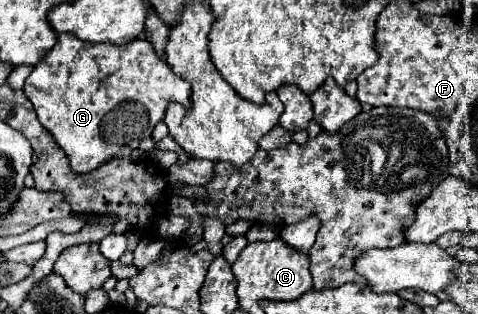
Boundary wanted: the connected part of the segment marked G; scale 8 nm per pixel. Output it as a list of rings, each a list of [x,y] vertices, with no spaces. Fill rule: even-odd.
[[[60,34],[46,58],[26,78],[24,94],[34,104],[42,126],[66,152],[70,168],[86,174],[112,158],[130,156],[138,148],[138,142],[150,136],[154,126],[164,118],[170,100],[190,106],[188,88],[188,80],[174,74],[156,56],[148,40],[114,46],[88,44],[72,34]]]

